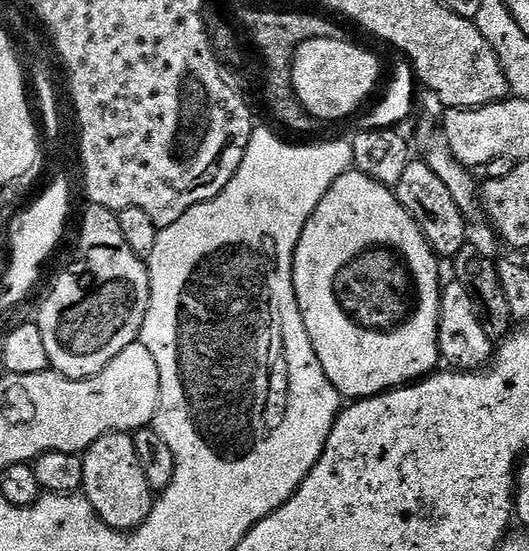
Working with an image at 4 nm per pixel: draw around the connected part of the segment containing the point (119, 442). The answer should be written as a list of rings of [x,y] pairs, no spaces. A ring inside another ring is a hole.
[[[126,431],[106,433],[84,450],[82,458],[82,494],[90,501],[100,520],[116,531],[132,531],[140,527],[142,521],[150,517],[154,492],[146,481],[146,473],[142,473],[132,435]]]

